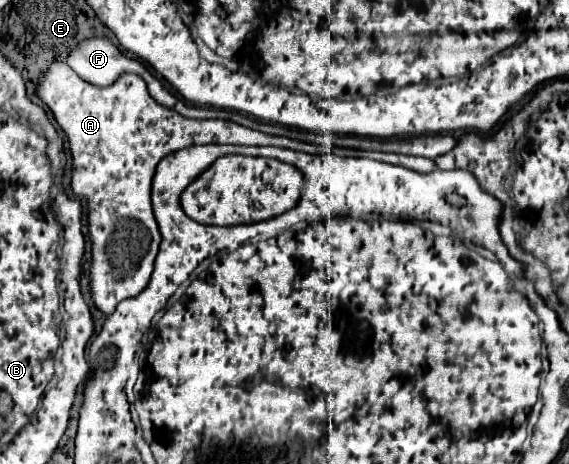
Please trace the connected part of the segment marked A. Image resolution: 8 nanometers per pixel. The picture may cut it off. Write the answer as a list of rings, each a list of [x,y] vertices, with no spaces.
[[[53,62],[41,72],[35,94],[49,106],[69,140],[73,156],[71,190],[75,196],[87,200],[87,230],[91,240],[89,290],[95,308],[107,316],[121,300],[141,294],[149,284],[153,262],[161,244],[157,220],[151,210],[151,178],[161,158],[171,152],[197,144],[281,146],[309,154],[337,152],[342,157],[365,156],[385,160],[389,164],[401,164],[403,168],[421,174],[435,170],[435,162],[421,156],[321,146],[263,134],[227,120],[185,118],[179,112],[157,104],[149,96],[147,84],[137,74],[123,74],[117,82],[113,82],[113,86],[99,88],[81,80],[67,62]]]

